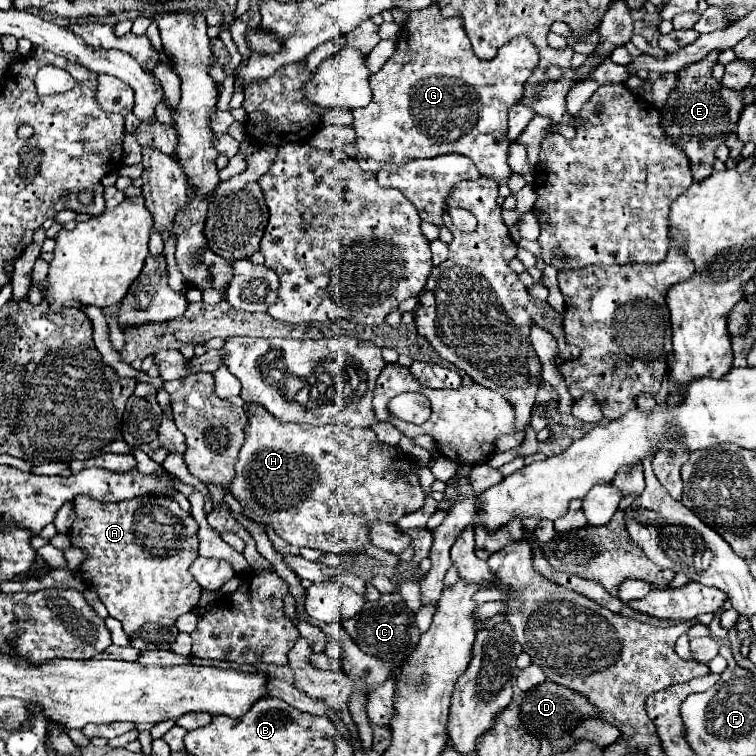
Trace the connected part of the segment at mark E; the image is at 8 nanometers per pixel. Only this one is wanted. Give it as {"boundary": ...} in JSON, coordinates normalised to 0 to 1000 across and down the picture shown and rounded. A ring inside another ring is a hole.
{"boundary":[[[952,66],[937,70],[931,78],[907,86],[894,97],[894,115],[884,123],[881,142],[873,144],[873,168],[884,179],[884,187],[899,197],[913,210],[918,239],[929,239],[944,226],[947,197],[960,187],[966,176],[974,176],[979,149],[984,144],[984,118],[958,115],[955,107],[944,104],[942,89]]]}

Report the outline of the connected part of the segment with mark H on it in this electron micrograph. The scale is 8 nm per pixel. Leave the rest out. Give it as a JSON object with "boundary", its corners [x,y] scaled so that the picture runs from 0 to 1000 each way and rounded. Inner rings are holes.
{"boundary":[[[339,536],[328,541],[328,549],[331,560],[312,612],[307,655],[320,665],[333,689],[357,692],[378,718],[447,734],[483,733],[489,718],[487,692],[503,687],[525,693],[533,683],[561,668],[563,655],[556,647],[548,607],[532,599],[529,591],[503,586],[492,567],[455,565],[455,560],[429,565],[370,560],[349,538]]]}

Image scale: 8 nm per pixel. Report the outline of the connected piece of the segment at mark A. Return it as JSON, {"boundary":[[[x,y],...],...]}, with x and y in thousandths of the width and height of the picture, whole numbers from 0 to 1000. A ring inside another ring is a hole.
{"boundary":[[[106,655],[106,660],[98,660],[98,676],[101,687],[93,697],[93,718],[98,726],[106,726],[114,734],[103,758],[116,776],[130,782],[132,795],[143,806],[143,813],[161,824],[169,845],[183,832],[188,832],[190,824],[230,827],[238,813],[259,806],[267,779],[262,776],[259,766],[254,766],[249,753],[262,737],[262,692],[251,692],[249,679],[241,673],[222,673],[241,689],[243,705],[238,705],[233,702],[230,692],[206,692],[206,668],[196,668],[190,663],[132,665]]]}

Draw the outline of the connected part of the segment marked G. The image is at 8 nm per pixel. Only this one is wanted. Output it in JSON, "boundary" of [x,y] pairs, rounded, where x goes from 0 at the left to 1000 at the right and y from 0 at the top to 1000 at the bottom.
{"boundary":[[[571,4],[556,15],[537,15],[540,28],[534,30],[521,73],[508,89],[489,102],[492,134],[484,142],[466,144],[468,173],[471,173],[471,213],[481,226],[497,229],[508,213],[537,216],[556,208],[579,208],[587,202],[608,202],[627,213],[638,231],[669,242],[675,221],[669,216],[669,200],[675,187],[667,184],[672,168],[672,144],[690,128],[693,110],[704,99],[712,83],[712,67],[701,52],[680,49],[667,58],[655,77],[632,78],[622,62],[614,41],[611,22],[585,22],[582,7]]]}

